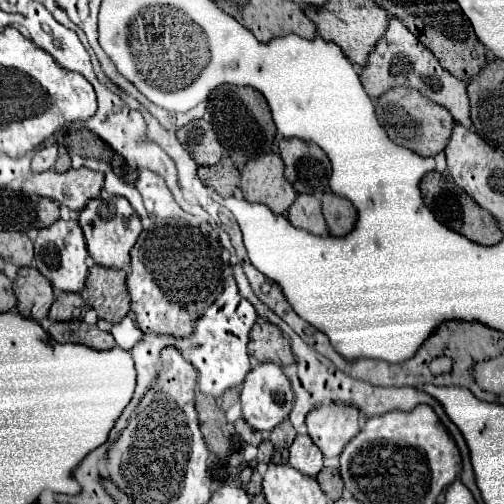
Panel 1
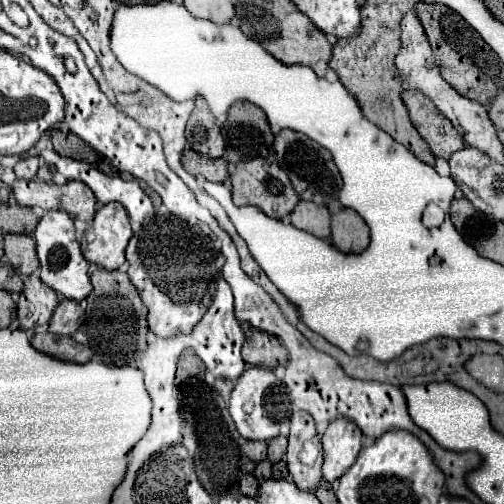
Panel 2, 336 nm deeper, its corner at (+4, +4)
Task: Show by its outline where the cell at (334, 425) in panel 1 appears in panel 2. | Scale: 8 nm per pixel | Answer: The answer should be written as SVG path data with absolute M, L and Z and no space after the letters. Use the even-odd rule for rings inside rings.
M339 417L329 423L325 433L321 435L321 447L323 447L323 477L333 483L351 467L355 457L361 451L361 429Z

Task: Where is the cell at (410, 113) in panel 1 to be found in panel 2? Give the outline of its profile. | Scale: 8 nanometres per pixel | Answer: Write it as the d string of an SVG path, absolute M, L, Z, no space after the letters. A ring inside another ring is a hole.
M403 91L401 99L409 111L413 127L427 141L435 157L449 159L455 151L465 147L459 131L425 95L419 95L417 91Z

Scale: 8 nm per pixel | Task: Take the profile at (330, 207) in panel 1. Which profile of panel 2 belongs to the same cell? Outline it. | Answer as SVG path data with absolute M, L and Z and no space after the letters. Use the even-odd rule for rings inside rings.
M341 209L331 215L331 241L343 253L361 253L369 245L369 227L353 209Z

